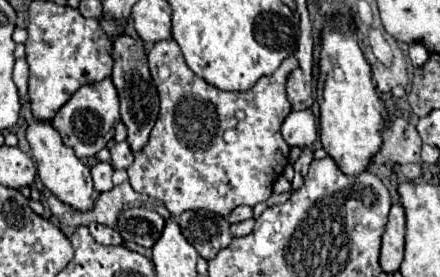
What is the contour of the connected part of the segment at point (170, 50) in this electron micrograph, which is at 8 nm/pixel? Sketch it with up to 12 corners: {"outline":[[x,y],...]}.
{"outline":[[291,54],[251,90],[149,70],[161,112],[127,168],[173,216],[271,196],[289,146]]}

